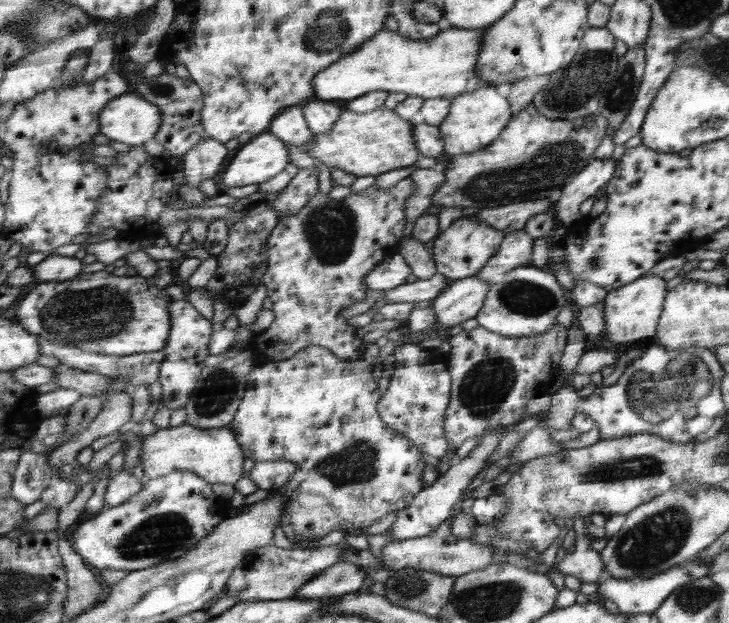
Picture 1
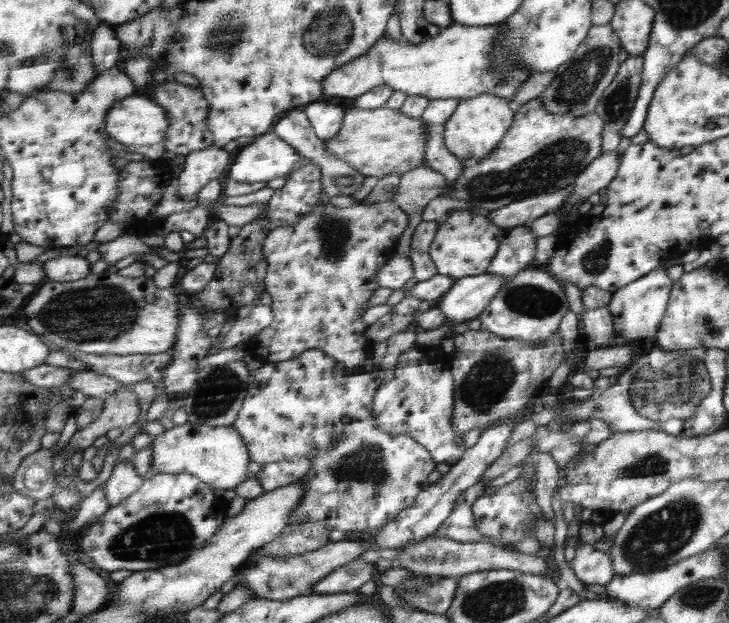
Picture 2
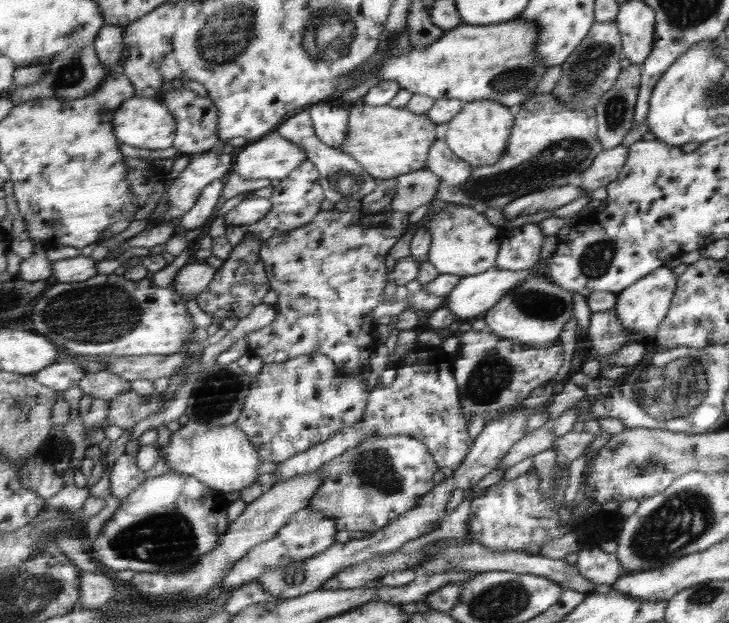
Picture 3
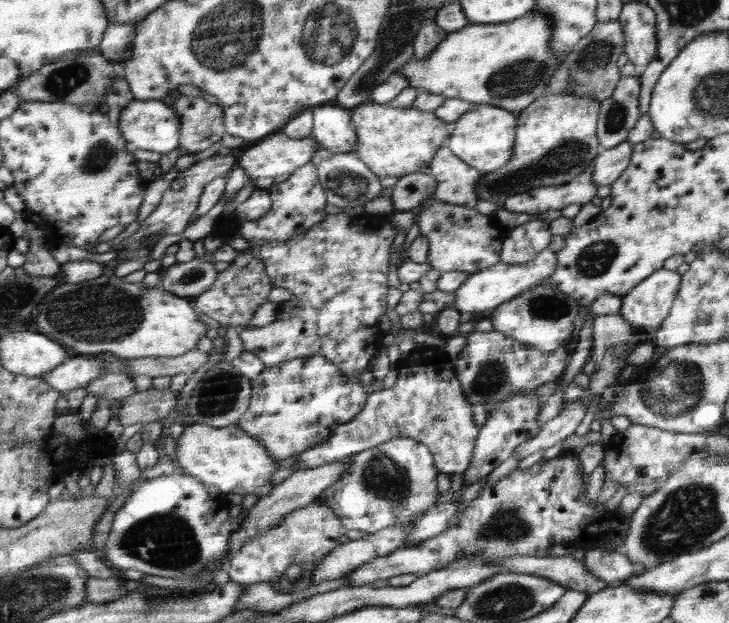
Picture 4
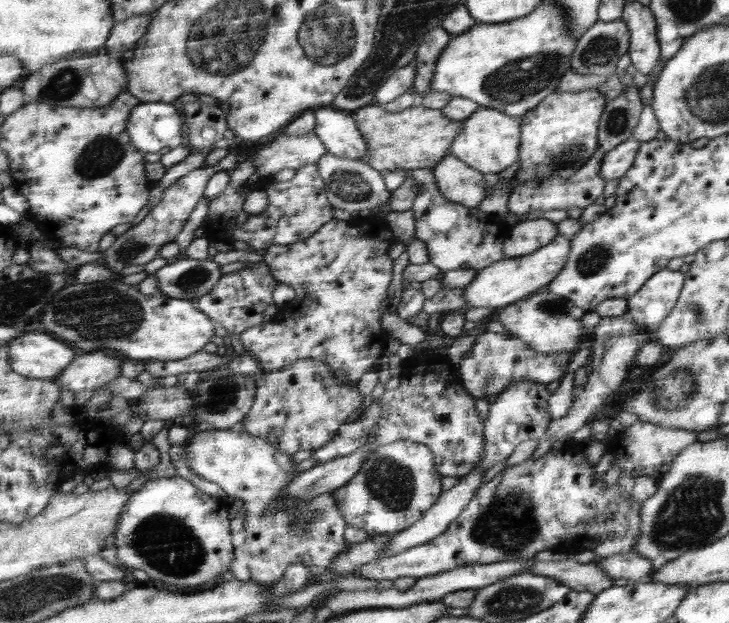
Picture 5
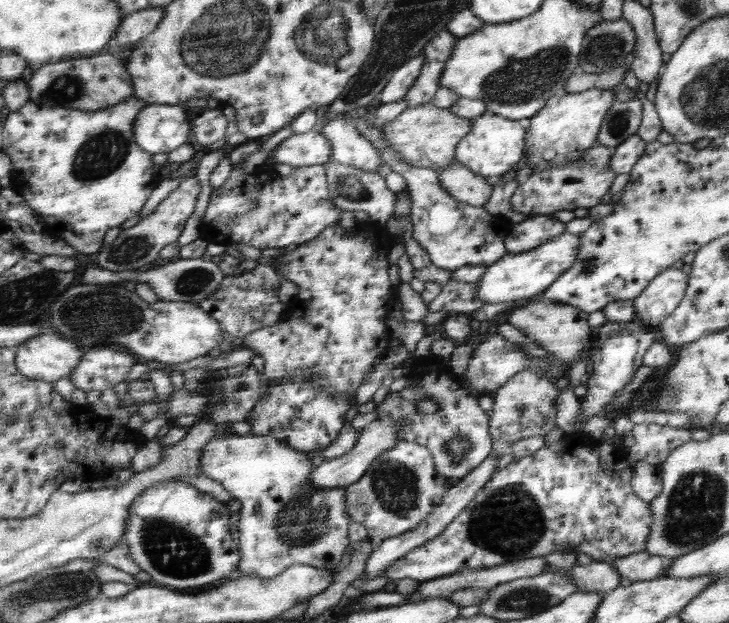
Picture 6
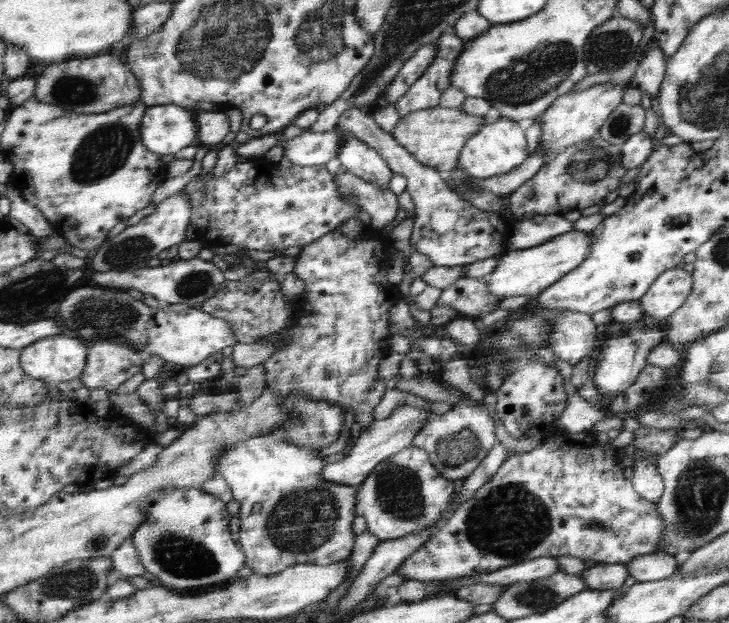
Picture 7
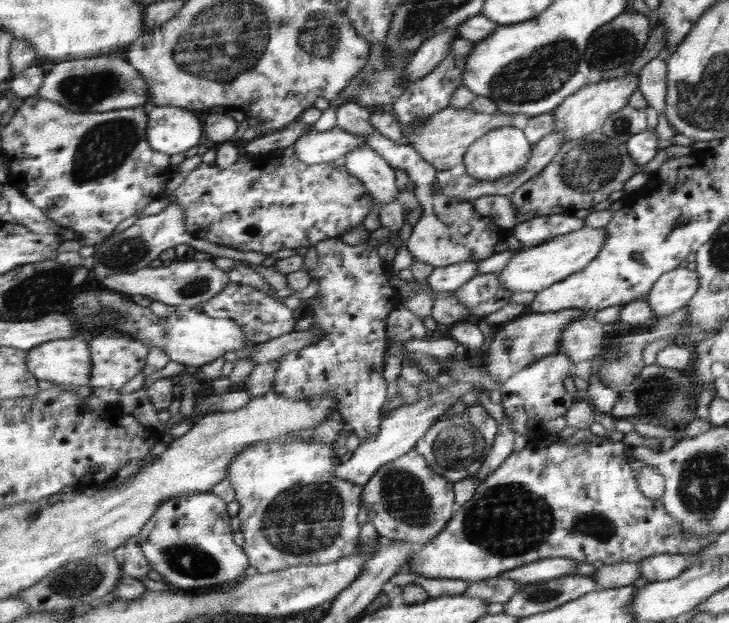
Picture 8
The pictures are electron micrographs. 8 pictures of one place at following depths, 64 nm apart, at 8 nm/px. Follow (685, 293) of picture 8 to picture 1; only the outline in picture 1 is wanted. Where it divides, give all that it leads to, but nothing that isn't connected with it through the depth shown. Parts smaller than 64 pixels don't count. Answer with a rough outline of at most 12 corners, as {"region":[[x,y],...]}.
{"region":[[645,275],[608,292],[605,340],[618,350],[654,336],[666,280]]}

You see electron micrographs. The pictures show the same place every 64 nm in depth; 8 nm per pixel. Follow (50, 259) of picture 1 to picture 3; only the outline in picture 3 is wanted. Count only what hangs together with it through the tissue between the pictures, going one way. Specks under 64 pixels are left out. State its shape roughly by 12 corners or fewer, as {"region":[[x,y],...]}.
{"region":[[81,254],[56,260],[52,279],[84,282],[100,274],[98,262]]}

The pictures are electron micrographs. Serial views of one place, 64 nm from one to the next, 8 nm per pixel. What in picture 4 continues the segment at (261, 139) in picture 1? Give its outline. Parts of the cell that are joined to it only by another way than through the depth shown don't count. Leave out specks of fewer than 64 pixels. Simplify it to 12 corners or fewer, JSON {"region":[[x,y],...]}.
{"region":[[281,132],[255,142],[238,166],[274,179],[307,165],[322,146]]}

